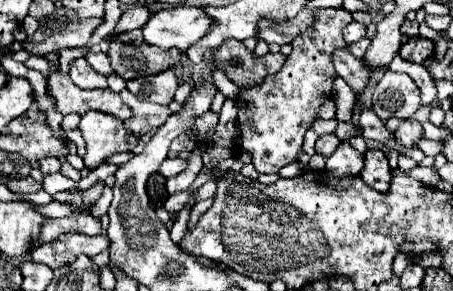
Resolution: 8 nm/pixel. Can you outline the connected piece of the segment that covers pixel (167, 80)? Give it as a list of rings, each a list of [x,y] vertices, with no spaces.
[[[169,68],[165,72],[147,76],[147,78],[135,78],[127,80],[127,90],[137,96],[139,100],[155,102],[155,104],[171,104],[173,94],[177,90],[177,74],[175,68]]]

